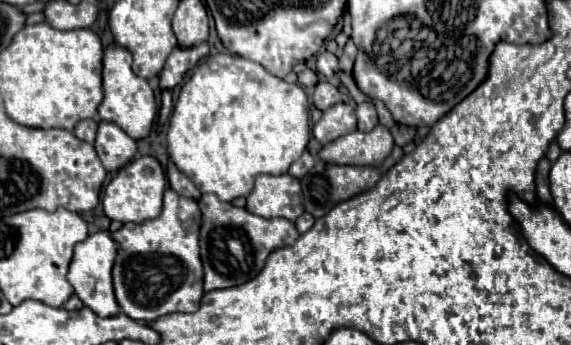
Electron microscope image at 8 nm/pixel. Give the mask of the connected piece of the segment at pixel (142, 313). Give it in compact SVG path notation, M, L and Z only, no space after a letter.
M173 189L165 191L163 213L143 223L125 223L113 237L121 245L113 267L115 297L125 315L153 321L167 313L197 311L203 297L203 265L199 257L201 213L197 201Z

